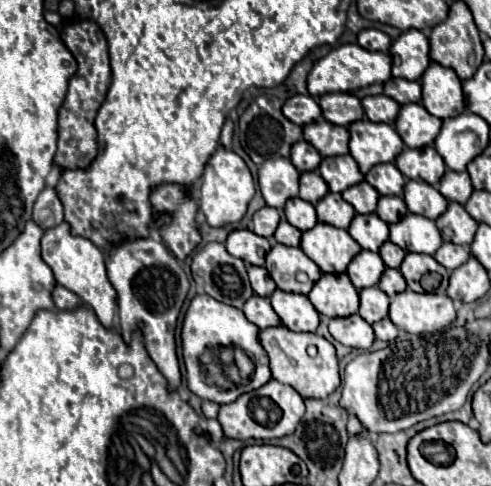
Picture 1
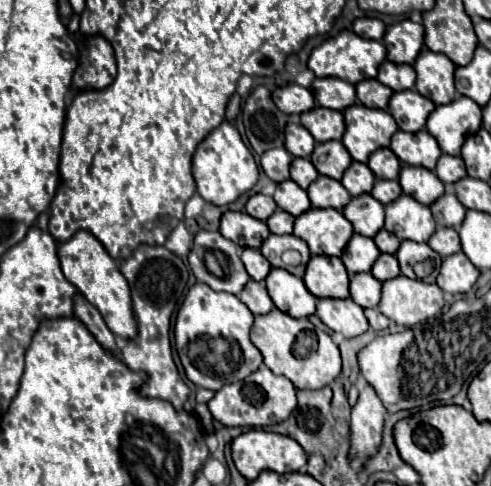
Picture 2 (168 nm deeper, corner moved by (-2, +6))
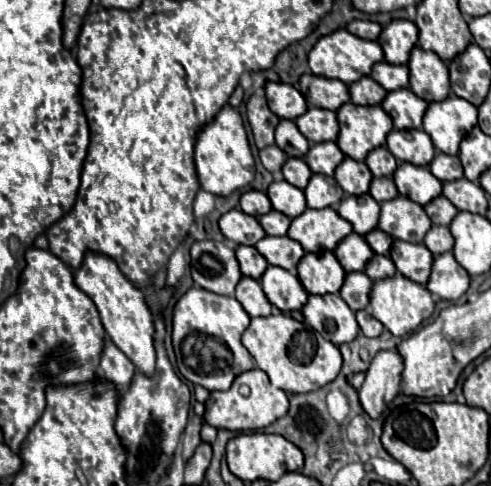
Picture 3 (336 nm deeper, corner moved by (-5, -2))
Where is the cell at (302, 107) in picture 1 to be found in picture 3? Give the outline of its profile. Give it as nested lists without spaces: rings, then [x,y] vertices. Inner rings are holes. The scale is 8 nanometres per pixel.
[[[267,82],[265,84],[265,92],[267,92],[267,104],[269,104],[269,108],[279,118],[295,120],[295,118],[299,118],[301,114],[307,112],[307,100],[291,84]]]

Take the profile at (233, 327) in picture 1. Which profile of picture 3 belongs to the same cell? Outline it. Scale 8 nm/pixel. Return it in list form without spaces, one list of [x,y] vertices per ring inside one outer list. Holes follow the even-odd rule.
[[[199,286],[189,288],[173,308],[173,348],[179,372],[189,382],[205,386],[207,390],[227,390],[235,376],[253,368],[253,358],[241,344],[241,334],[247,326],[249,314],[235,298],[211,294]],[[207,342],[215,344],[209,354],[211,360],[199,360],[199,354],[207,352]]]

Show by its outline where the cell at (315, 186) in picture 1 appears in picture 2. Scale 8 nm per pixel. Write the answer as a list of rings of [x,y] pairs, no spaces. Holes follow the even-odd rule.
[[[294,158],[292,160],[292,168],[290,168],[290,176],[292,176],[292,180],[300,188],[308,190],[308,186],[312,184],[312,180],[316,180],[320,174],[316,172],[316,168],[314,168],[314,164],[310,160],[306,160],[306,158]]]

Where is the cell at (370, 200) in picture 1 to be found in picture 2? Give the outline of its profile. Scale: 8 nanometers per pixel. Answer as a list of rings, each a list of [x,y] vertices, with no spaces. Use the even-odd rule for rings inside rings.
[[[352,162],[350,168],[344,172],[340,182],[352,196],[360,196],[360,194],[372,192],[372,184],[376,182],[376,178],[374,178],[372,170],[366,164]]]

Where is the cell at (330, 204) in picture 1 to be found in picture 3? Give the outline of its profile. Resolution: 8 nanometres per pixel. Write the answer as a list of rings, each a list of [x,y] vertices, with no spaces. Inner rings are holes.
[[[313,174],[307,188],[303,190],[309,208],[337,208],[345,192],[339,188],[333,176],[319,176]]]

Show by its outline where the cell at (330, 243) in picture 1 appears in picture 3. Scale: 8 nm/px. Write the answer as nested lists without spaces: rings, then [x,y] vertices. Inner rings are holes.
[[[307,208],[291,220],[287,236],[297,240],[305,252],[323,252],[335,250],[337,244],[351,232],[351,224],[333,208]]]

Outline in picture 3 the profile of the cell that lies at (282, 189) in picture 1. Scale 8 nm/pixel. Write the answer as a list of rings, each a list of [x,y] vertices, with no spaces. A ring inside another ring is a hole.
[[[271,146],[271,148],[263,148],[259,150],[259,158],[261,158],[261,164],[269,170],[269,172],[279,172],[283,162],[287,160],[287,154],[277,148],[277,146]]]

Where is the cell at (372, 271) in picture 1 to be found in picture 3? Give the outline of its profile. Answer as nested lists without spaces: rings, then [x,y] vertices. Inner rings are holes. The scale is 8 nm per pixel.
[[[351,232],[351,236],[345,236],[337,244],[335,256],[345,272],[357,272],[357,270],[365,270],[365,264],[371,260],[373,252],[363,236]]]

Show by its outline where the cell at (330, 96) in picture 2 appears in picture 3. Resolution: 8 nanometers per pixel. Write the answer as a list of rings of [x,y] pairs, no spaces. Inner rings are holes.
[[[303,74],[299,78],[299,92],[305,96],[309,106],[339,110],[345,102],[349,102],[347,84],[335,78],[323,78],[315,74]]]

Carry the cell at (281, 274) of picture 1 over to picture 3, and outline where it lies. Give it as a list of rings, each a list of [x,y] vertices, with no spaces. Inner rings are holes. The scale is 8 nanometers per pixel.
[[[265,236],[263,240],[259,240],[259,244],[255,244],[255,248],[261,252],[261,256],[269,264],[281,266],[281,268],[289,270],[291,274],[297,274],[295,266],[301,260],[301,256],[305,254],[301,244],[289,236]]]

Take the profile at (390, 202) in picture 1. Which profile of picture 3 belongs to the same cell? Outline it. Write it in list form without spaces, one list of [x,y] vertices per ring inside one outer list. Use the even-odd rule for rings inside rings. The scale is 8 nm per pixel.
[[[373,178],[371,180],[371,188],[369,194],[377,200],[377,202],[385,202],[385,200],[393,200],[399,192],[395,188],[395,182],[391,178]]]

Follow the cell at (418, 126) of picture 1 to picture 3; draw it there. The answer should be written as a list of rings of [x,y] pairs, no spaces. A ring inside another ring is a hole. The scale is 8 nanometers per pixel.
[[[399,88],[387,92],[387,96],[381,102],[381,108],[391,116],[395,128],[411,130],[411,128],[421,128],[427,102],[419,100],[419,96],[415,96],[409,88]]]

